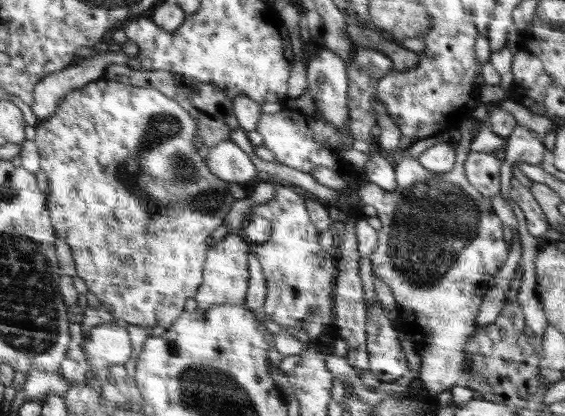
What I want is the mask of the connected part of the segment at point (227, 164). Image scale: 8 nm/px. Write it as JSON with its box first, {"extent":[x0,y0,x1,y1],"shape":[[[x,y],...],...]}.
{"extent":[205,139,257,184],"shape":[[[230,139],[209,148],[205,156],[207,164],[219,179],[245,184],[257,173],[249,154]]]}

